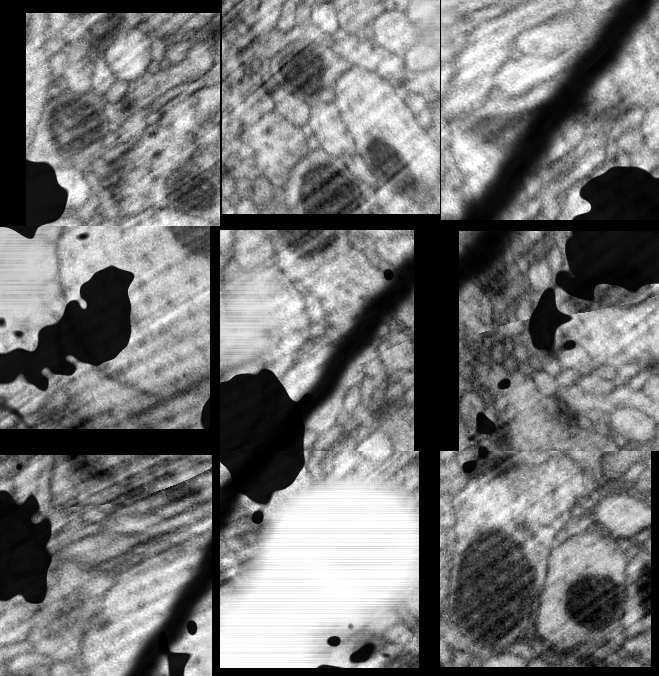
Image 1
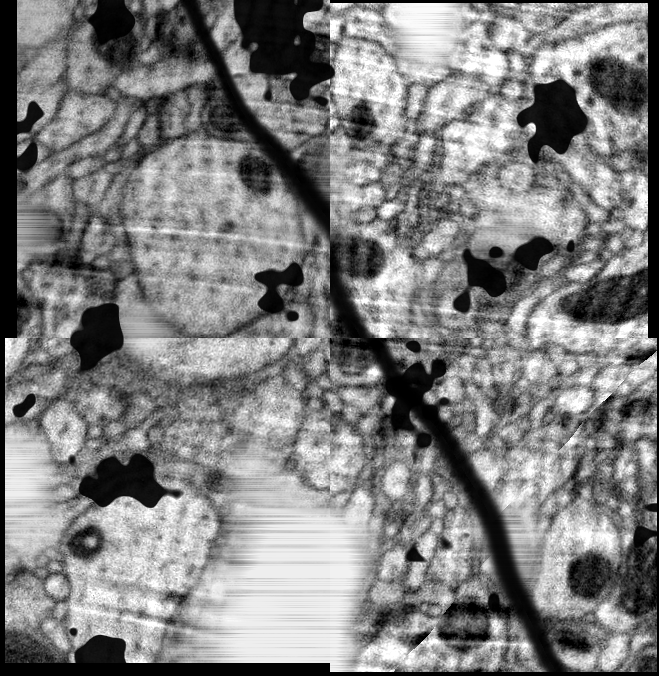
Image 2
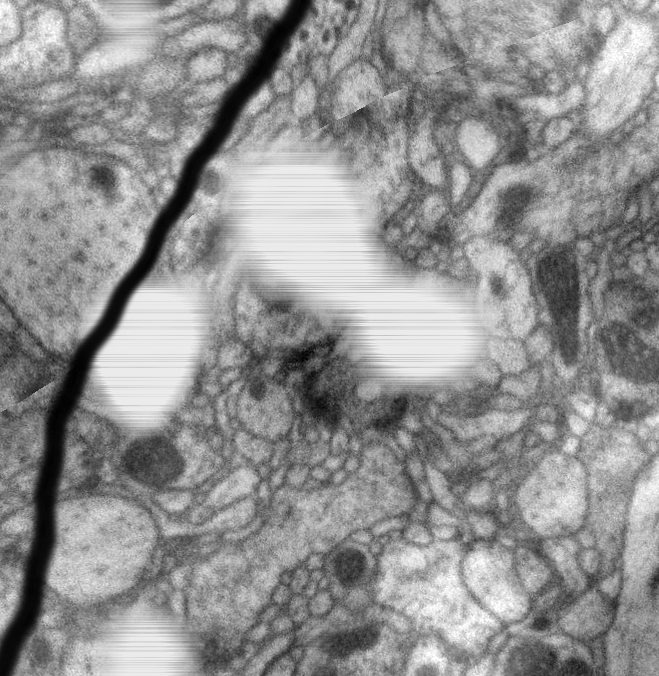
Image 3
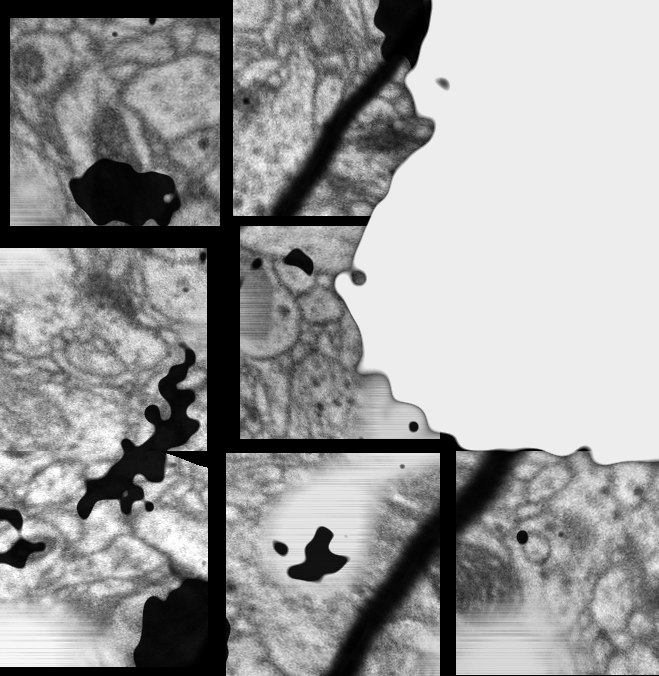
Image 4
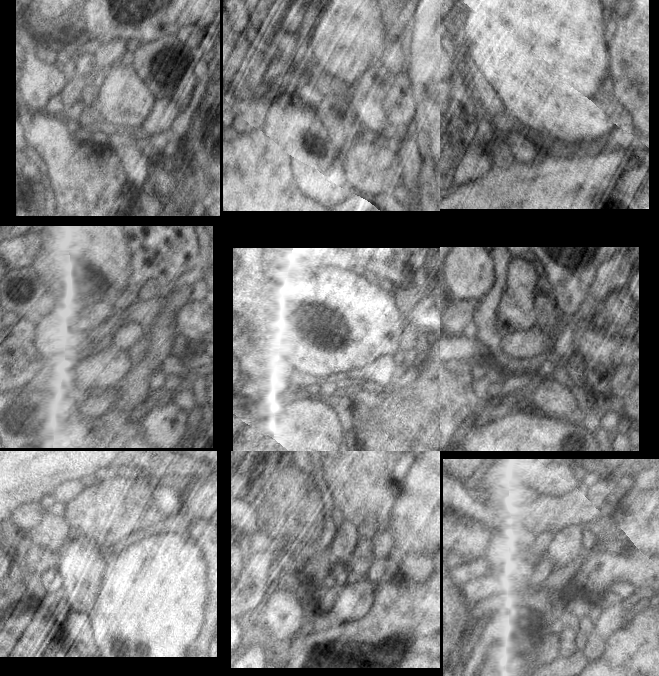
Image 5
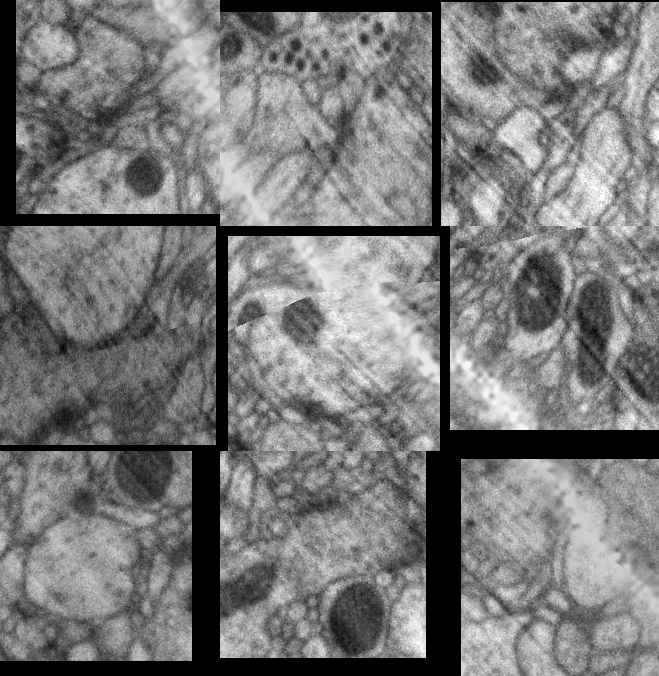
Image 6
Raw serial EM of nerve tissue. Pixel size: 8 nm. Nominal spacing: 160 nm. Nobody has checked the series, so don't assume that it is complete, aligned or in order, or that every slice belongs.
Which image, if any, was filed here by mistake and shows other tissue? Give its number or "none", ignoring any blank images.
4

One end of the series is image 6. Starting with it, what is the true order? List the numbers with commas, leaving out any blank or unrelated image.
6, 3, 5, 2, 1

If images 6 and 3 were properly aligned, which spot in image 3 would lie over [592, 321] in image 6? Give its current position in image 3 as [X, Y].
[555, 306]

